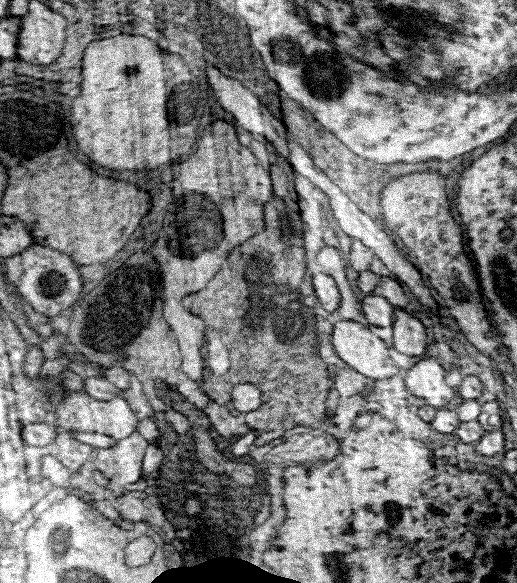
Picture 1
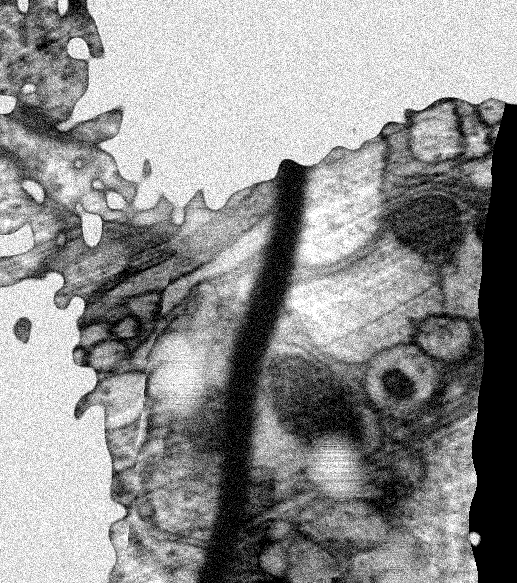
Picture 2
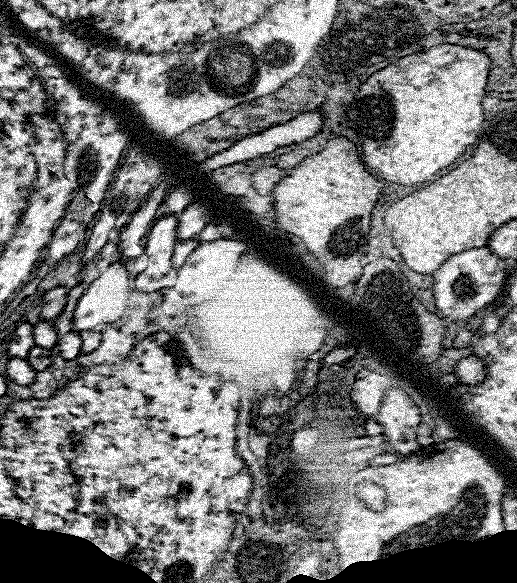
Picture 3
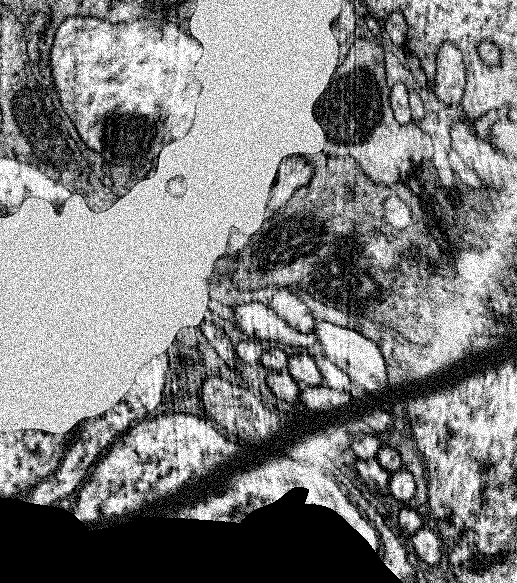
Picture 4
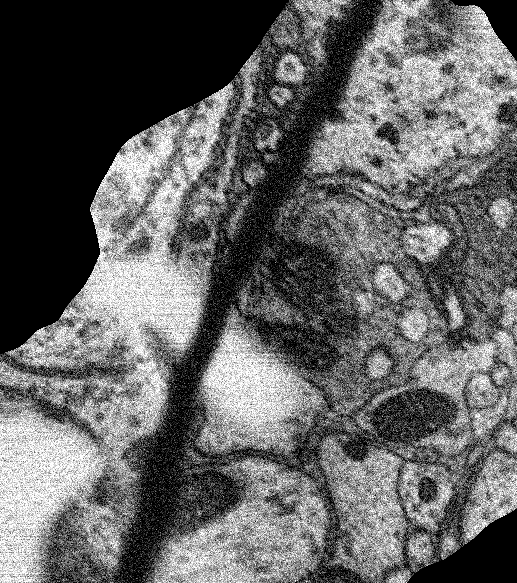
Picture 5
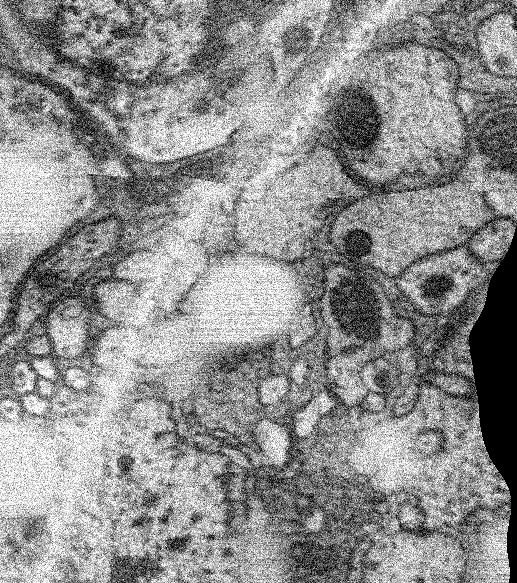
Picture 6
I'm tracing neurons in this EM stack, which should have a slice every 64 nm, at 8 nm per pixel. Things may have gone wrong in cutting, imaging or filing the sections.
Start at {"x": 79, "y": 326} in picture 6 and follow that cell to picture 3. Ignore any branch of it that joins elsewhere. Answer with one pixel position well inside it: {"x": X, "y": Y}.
{"x": 99, "y": 235}

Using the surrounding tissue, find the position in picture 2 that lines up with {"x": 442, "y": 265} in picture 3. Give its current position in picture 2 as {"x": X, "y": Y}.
{"x": 366, "y": 357}

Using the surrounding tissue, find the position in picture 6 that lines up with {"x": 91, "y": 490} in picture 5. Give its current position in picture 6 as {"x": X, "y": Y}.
{"x": 207, "y": 48}

